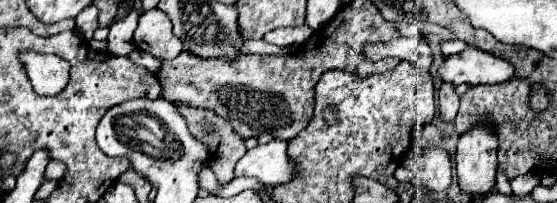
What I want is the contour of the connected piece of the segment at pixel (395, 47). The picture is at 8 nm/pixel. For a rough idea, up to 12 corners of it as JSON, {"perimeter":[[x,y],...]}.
{"perimeter":[[400,37],[366,45],[369,61],[396,55],[418,69],[430,69],[434,57],[422,37]]}

